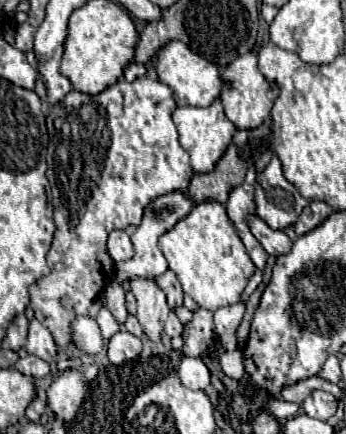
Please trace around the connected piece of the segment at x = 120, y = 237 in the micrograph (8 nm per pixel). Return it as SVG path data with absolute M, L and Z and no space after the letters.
M111 231L109 241L107 241L109 257L117 261L127 261L133 257L133 243L125 231Z

